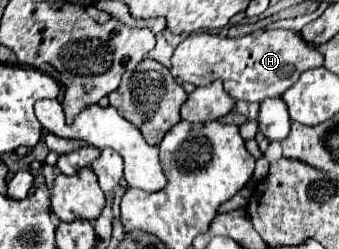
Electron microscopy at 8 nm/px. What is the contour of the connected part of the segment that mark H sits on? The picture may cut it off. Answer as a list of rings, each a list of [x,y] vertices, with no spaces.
[[[267,29],[267,31],[257,31],[239,39],[229,39],[217,33],[193,33],[189,37],[185,37],[171,59],[171,73],[179,79],[179,81],[187,81],[193,83],[195,87],[205,87],[211,85],[215,79],[221,79],[225,85],[225,91],[233,97],[233,99],[243,99],[243,101],[263,101],[265,97],[279,97],[285,89],[289,89],[303,71],[307,69],[315,69],[323,65],[323,55],[309,43],[303,41],[303,37],[291,29]]]

